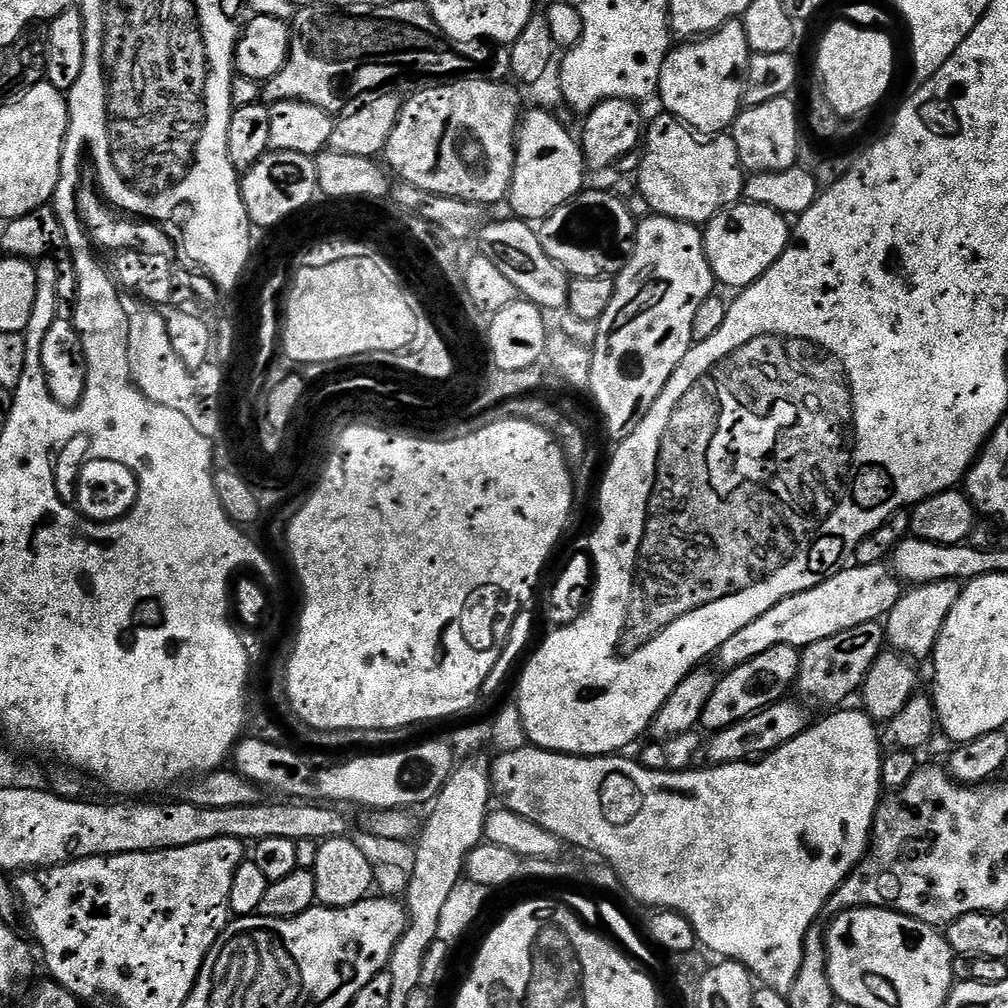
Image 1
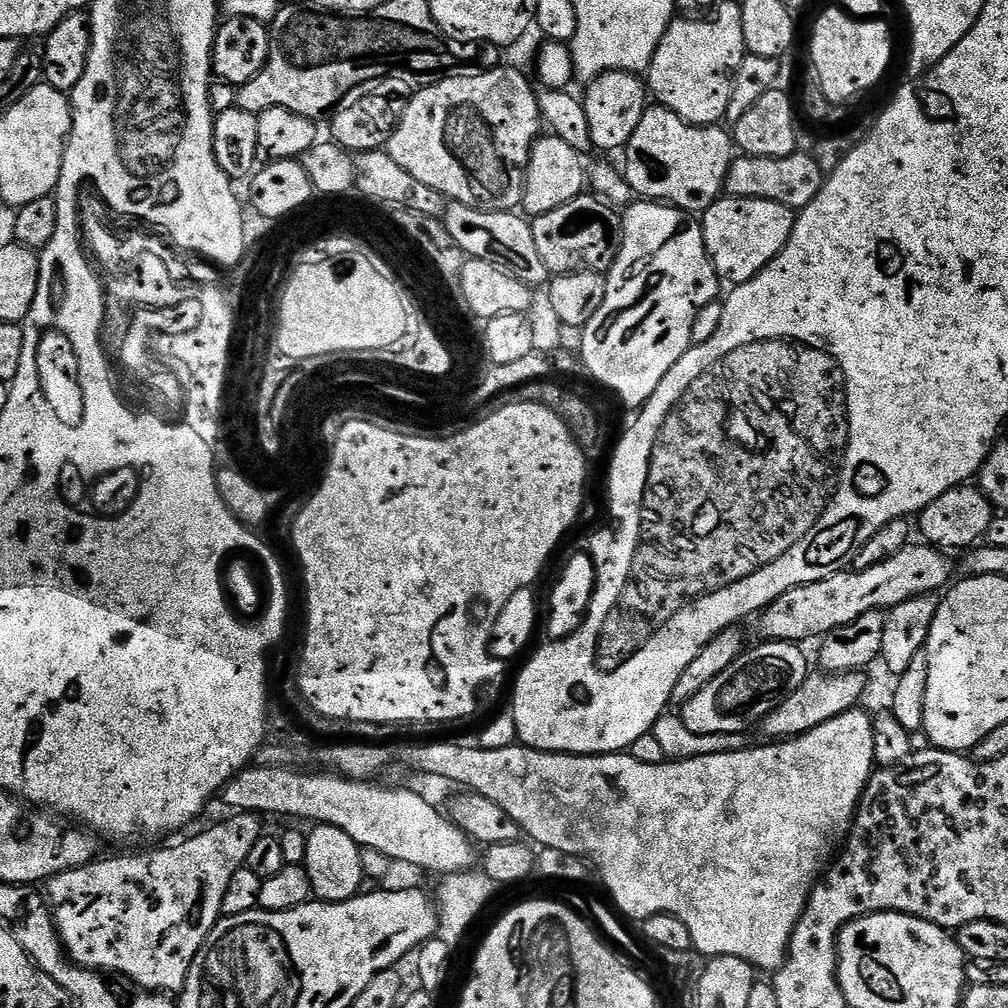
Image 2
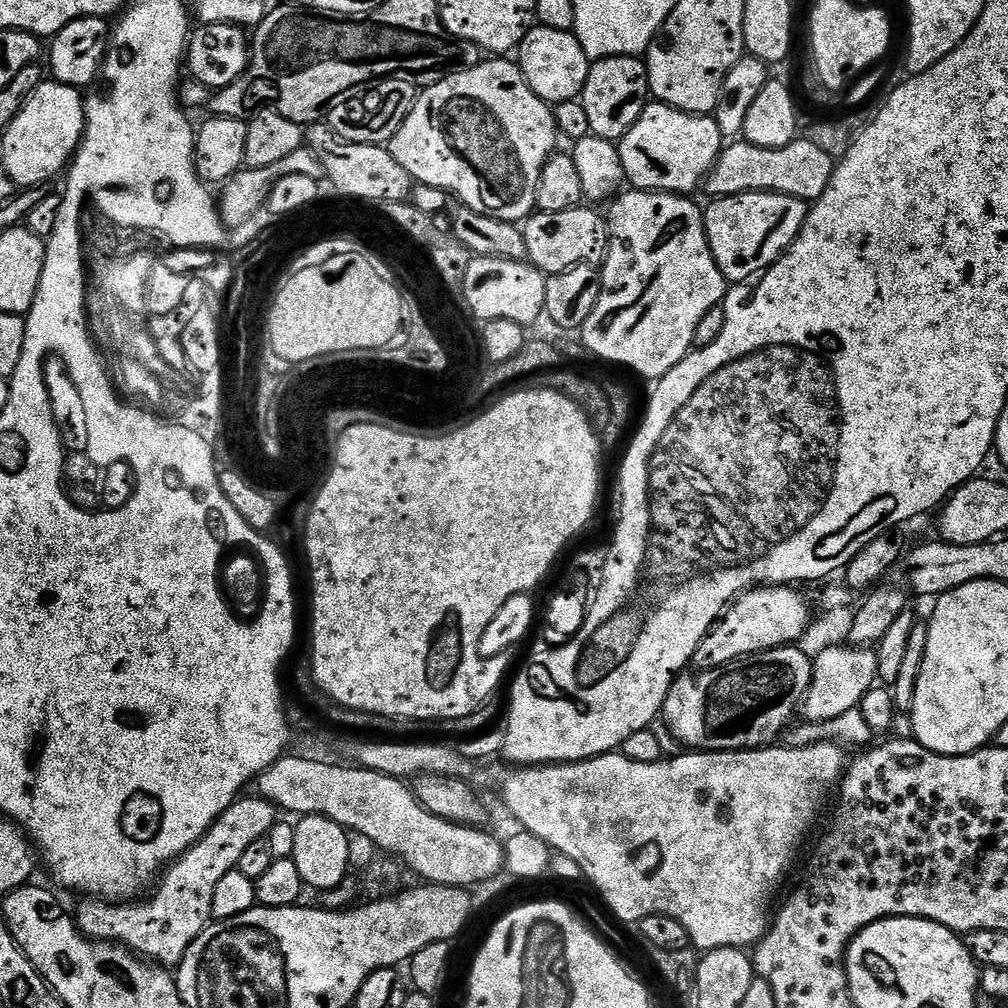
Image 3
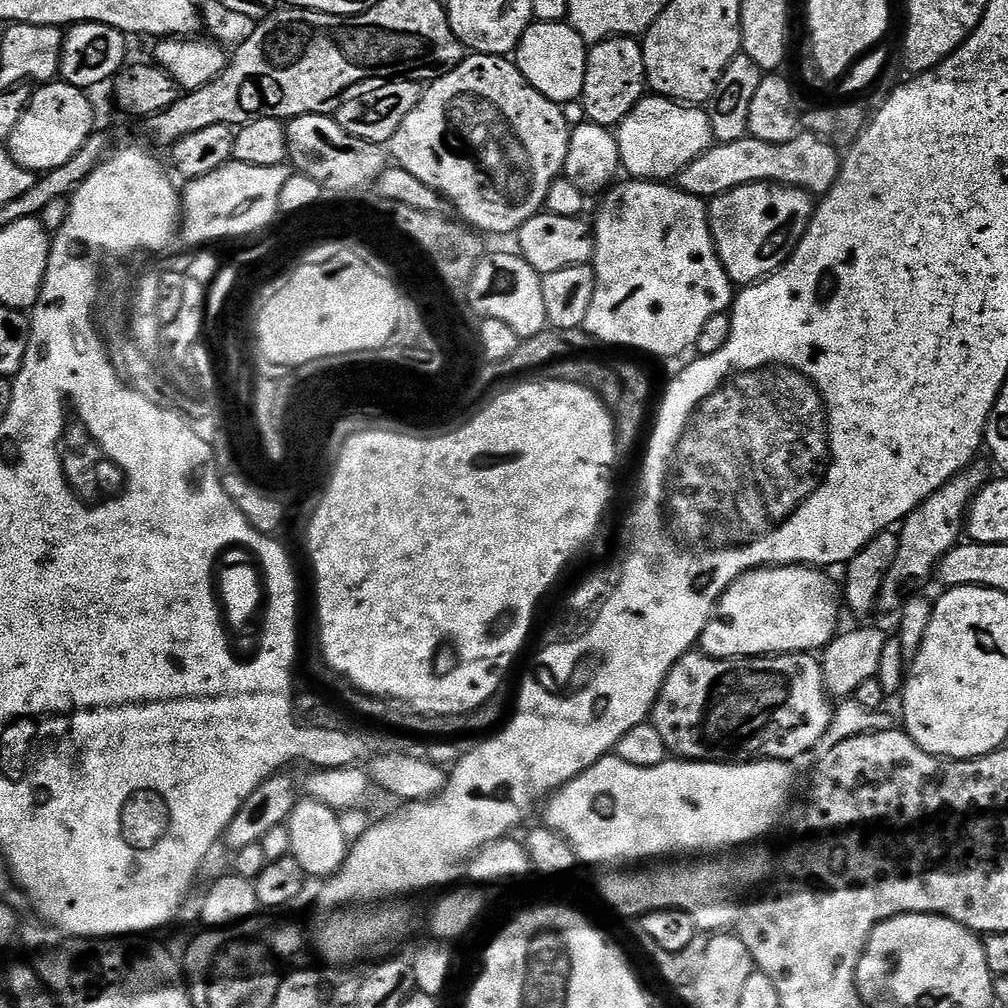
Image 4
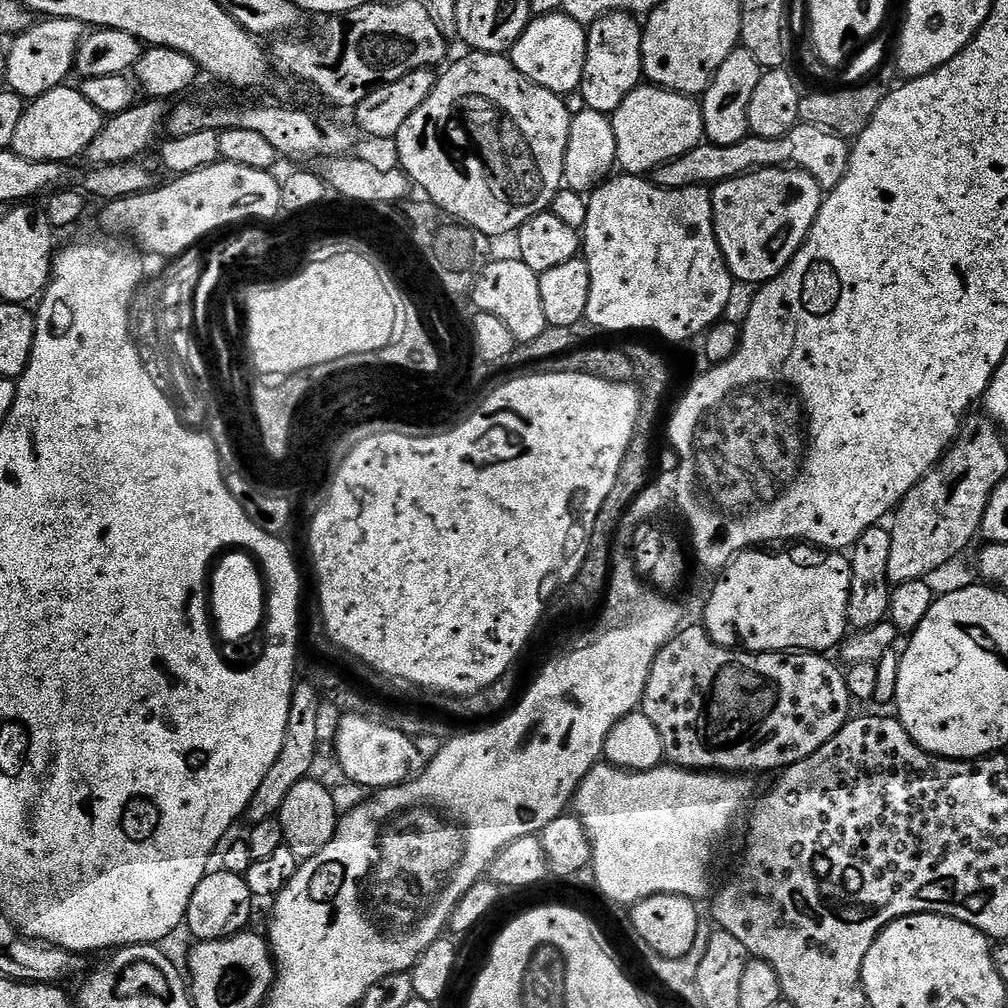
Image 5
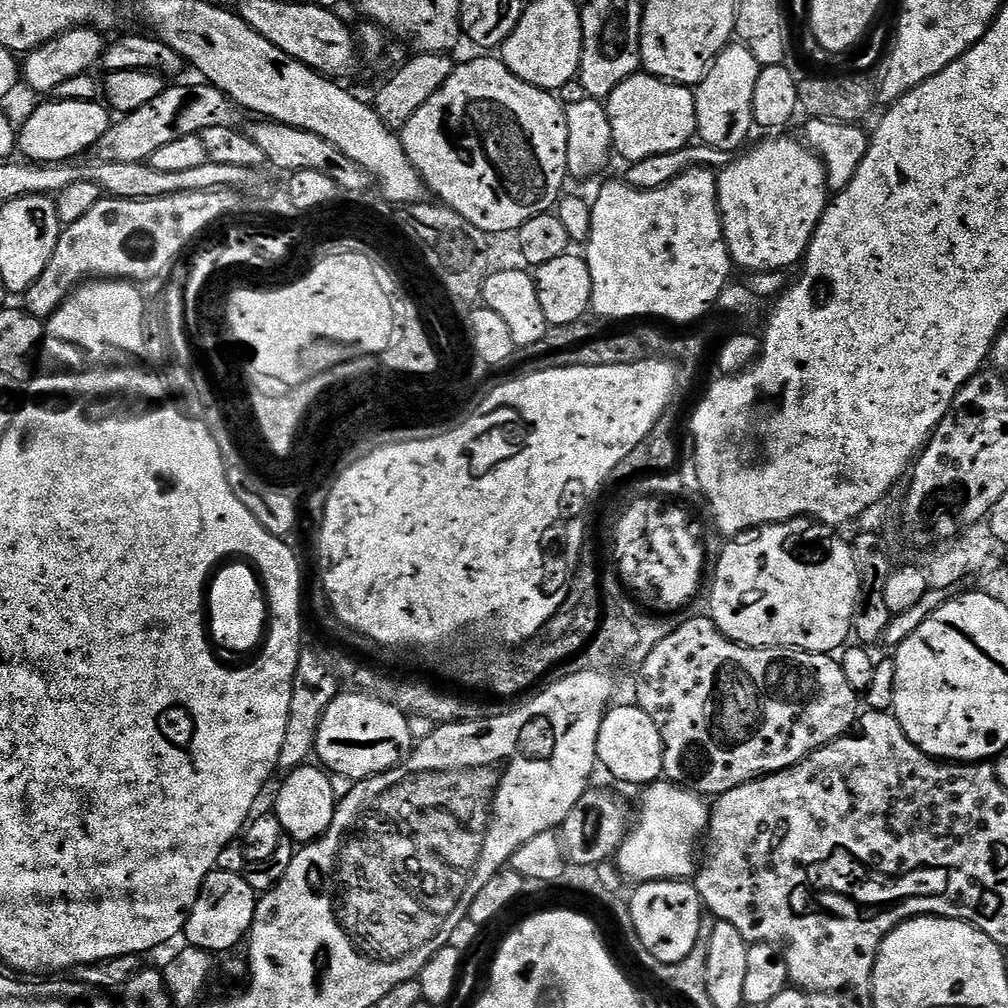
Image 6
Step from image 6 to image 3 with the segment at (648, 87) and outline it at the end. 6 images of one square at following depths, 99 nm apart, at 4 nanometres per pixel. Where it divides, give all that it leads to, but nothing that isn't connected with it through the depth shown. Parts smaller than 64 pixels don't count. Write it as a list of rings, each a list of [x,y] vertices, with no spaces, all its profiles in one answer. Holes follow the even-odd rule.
[[[649,102],[638,122],[618,141],[624,174],[633,189],[677,194],[692,194],[705,183],[725,144],[715,115],[683,112],[659,102]]]

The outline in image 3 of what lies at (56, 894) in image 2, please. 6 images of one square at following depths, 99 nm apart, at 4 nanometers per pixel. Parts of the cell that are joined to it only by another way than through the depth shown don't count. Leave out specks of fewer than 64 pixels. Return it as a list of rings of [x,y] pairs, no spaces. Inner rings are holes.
[[[259,794],[251,795],[230,805],[212,823],[210,831],[163,873],[158,887],[143,902],[110,906],[107,900],[85,899],[85,904],[74,912],[80,931],[91,939],[119,944],[153,964],[179,966],[194,938],[198,938],[212,920],[218,882],[222,882],[226,874],[237,871],[242,853],[254,842],[265,839],[278,822],[276,805]]]

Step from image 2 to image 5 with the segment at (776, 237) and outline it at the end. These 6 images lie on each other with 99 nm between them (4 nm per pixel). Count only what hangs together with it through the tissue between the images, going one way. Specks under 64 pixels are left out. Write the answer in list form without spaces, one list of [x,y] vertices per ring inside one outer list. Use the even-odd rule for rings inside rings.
[[[791,166],[757,168],[711,189],[712,225],[728,270],[737,281],[759,286],[773,280],[796,256],[822,203],[818,182]]]

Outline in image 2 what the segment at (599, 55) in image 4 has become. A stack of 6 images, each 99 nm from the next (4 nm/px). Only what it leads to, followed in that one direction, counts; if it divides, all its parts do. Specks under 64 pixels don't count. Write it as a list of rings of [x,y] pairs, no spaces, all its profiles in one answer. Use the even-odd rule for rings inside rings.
[[[618,72],[605,74],[591,81],[585,88],[588,89],[582,93],[582,101],[593,149],[601,148],[604,152],[623,149],[630,142],[634,130],[638,130],[638,122],[642,122],[642,114],[650,106],[650,93],[645,81],[635,72]]]

